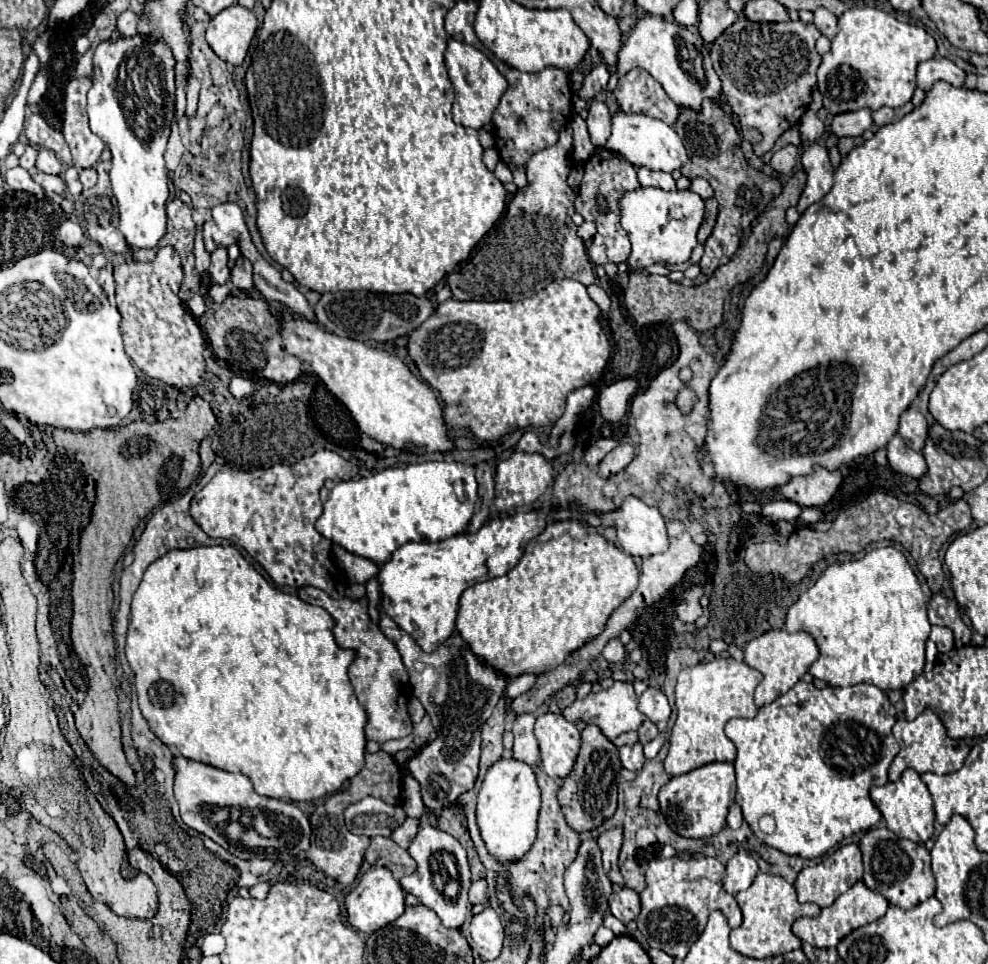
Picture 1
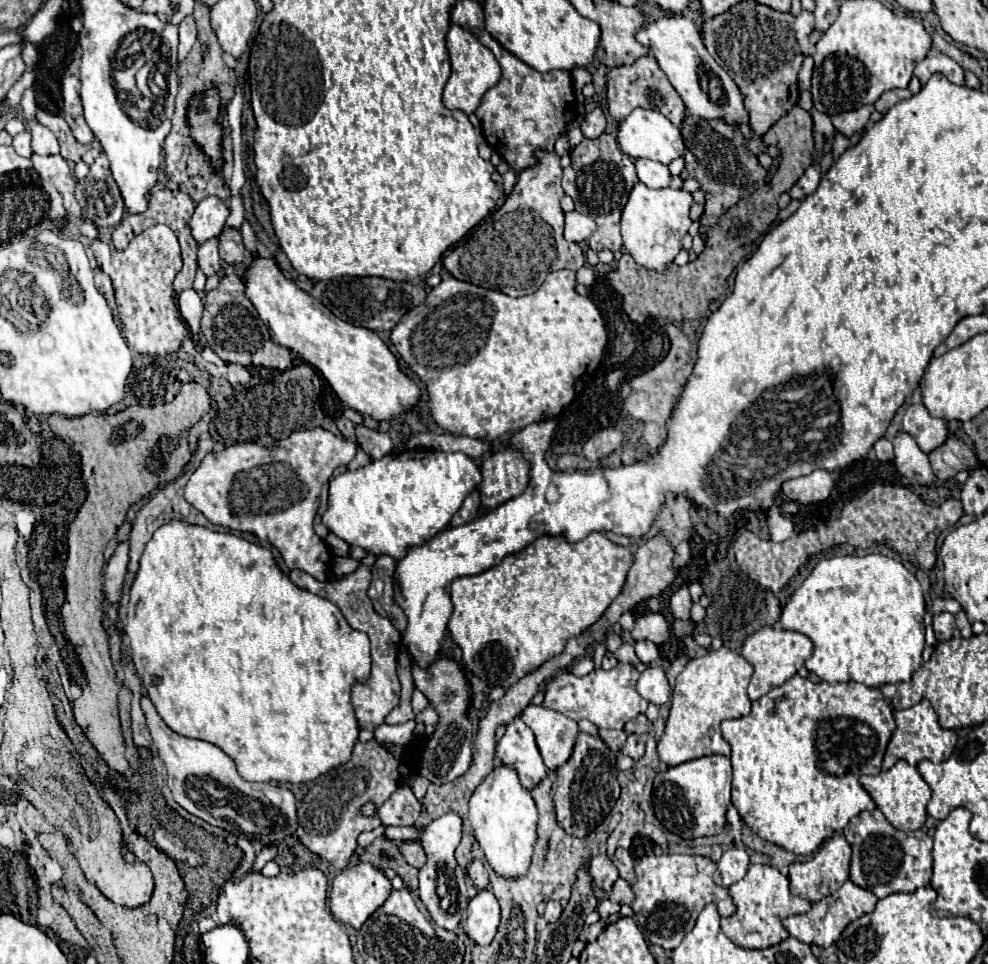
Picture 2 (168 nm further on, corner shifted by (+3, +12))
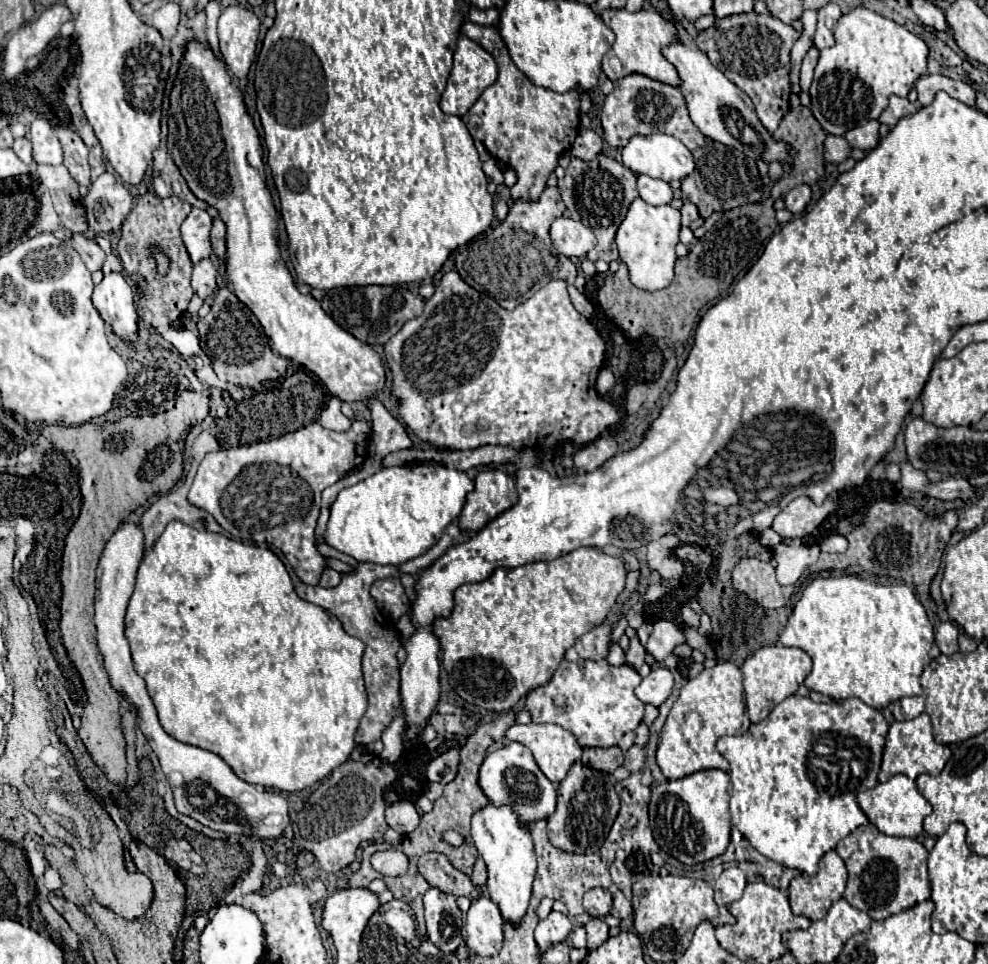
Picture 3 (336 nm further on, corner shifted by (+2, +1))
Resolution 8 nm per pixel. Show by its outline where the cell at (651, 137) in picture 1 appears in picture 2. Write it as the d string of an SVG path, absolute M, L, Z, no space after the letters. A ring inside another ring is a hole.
M636 108L626 120L620 122L620 126L618 126L618 144L620 144L622 152L628 154L634 160L636 158L650 158L650 160L656 160L656 162L662 162L662 164L670 164L672 160L680 158L686 150L680 128L676 128L660 112L642 110L642 108Z

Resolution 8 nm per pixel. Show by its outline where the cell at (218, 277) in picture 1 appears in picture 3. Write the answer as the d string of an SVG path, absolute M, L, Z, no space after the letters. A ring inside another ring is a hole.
M203 259L193 267L193 277L191 277L193 291L201 297L207 299L215 293L217 289L217 267L213 265L211 259Z

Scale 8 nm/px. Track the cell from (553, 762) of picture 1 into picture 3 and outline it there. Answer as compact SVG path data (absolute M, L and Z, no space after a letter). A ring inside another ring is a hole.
M555 723L513 725L511 729L507 729L505 737L509 741L519 741L527 745L539 769L553 783L561 783L569 767L577 759L581 759L581 753L583 753L575 735Z

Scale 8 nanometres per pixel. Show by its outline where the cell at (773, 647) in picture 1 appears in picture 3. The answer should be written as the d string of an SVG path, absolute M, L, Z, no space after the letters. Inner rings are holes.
M781 643L757 649L745 663L741 665L743 671L743 685L745 685L745 703L751 723L759 723L765 719L771 709L781 703L785 697L797 693L797 687L811 671L811 657L803 649L785 647Z

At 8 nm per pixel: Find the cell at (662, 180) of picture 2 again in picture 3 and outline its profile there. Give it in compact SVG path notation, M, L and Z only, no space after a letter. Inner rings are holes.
M639 175L637 189L639 189L639 197L649 205L665 205L665 203L673 201L673 191L671 191L669 183L661 181L661 179L653 179L649 175Z

